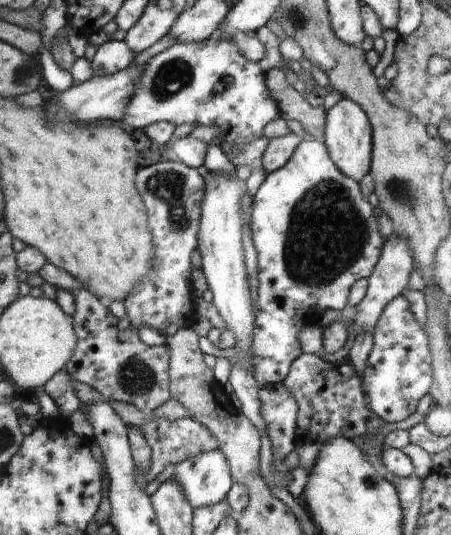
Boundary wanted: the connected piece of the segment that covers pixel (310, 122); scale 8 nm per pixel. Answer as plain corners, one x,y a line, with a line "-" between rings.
281,68
266,72
266,84
278,103
281,118
296,119
315,140
323,137
327,117
323,106
313,107
303,94
285,81
285,71

